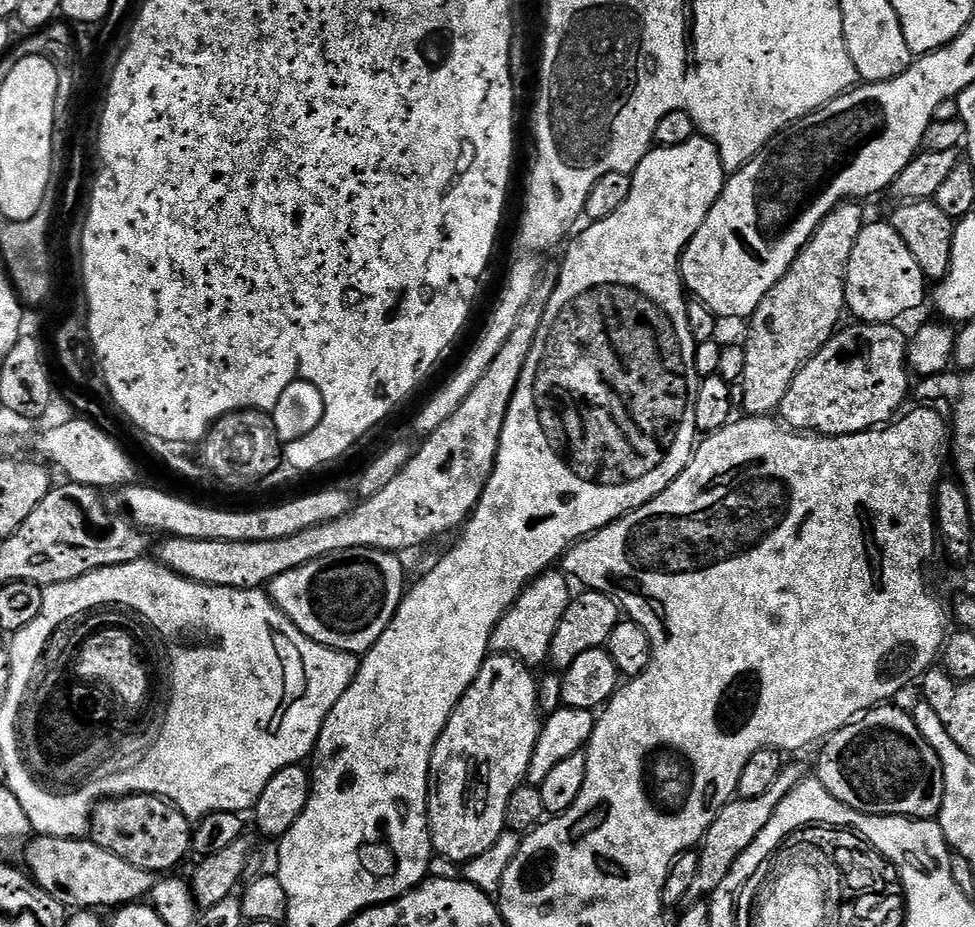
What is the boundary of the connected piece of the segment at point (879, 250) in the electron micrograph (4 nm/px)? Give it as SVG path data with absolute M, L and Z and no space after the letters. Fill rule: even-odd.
M865 223L858 242L854 242L854 254L844 279L844 303L849 313L856 315L861 324L891 324L899 321L899 316L912 312L926 304L926 281L914 254L906 247L906 242L898 238L891 223Z

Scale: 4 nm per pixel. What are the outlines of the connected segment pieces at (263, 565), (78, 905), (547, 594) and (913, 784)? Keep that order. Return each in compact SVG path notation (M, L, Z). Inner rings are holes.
M545 271L541 275L530 298L526 298L526 304L522 306L522 314L518 314L518 322L510 338L506 338L502 350L498 350L494 362L490 362L490 370L482 374L466 402L462 402L462 406L458 406L458 410L454 410L438 430L426 437L421 448L413 451L411 462L401 470L398 478L393 478L384 489L378 490L374 498L360 500L342 518L310 526L310 530L302 530L302 534L290 534L290 538L276 538L274 542L226 542L168 536L165 544L154 552L155 559L174 574L206 587L219 590L263 589L271 585L274 578L335 552L377 548L383 552L404 554L407 548L416 548L435 536L455 533L476 509L496 465L508 407L514 398L518 378L522 378L526 358L530 358L530 346L534 346L534 338L538 338L538 326L542 326L542 314L546 314L550 294L554 294L556 289L556 277L555 271Z
M36 834L24 846L24 860L28 863L26 868L32 879L68 910L115 910L126 904L134 904L143 901L157 881L153 873L130 866L130 862L118 858L118 854L102 850L102 846L95 844L91 838L58 838Z
M549 570L543 572L532 581L524 593L513 602L492 632L491 647L497 653L507 654L523 660L529 666L537 666L543 660L547 661L552 654L554 634L562 622L562 614L566 614L568 601L572 599L573 589L568 589L570 580L563 571ZM557 571L557 572L556 572Z
M873 706L851 724L839 728L823 741L820 752L820 784L838 802L850 806L867 816L909 816L912 820L931 820L939 817L944 793L942 766L938 754L922 738L918 726L912 720L911 711L903 712L892 706Z

